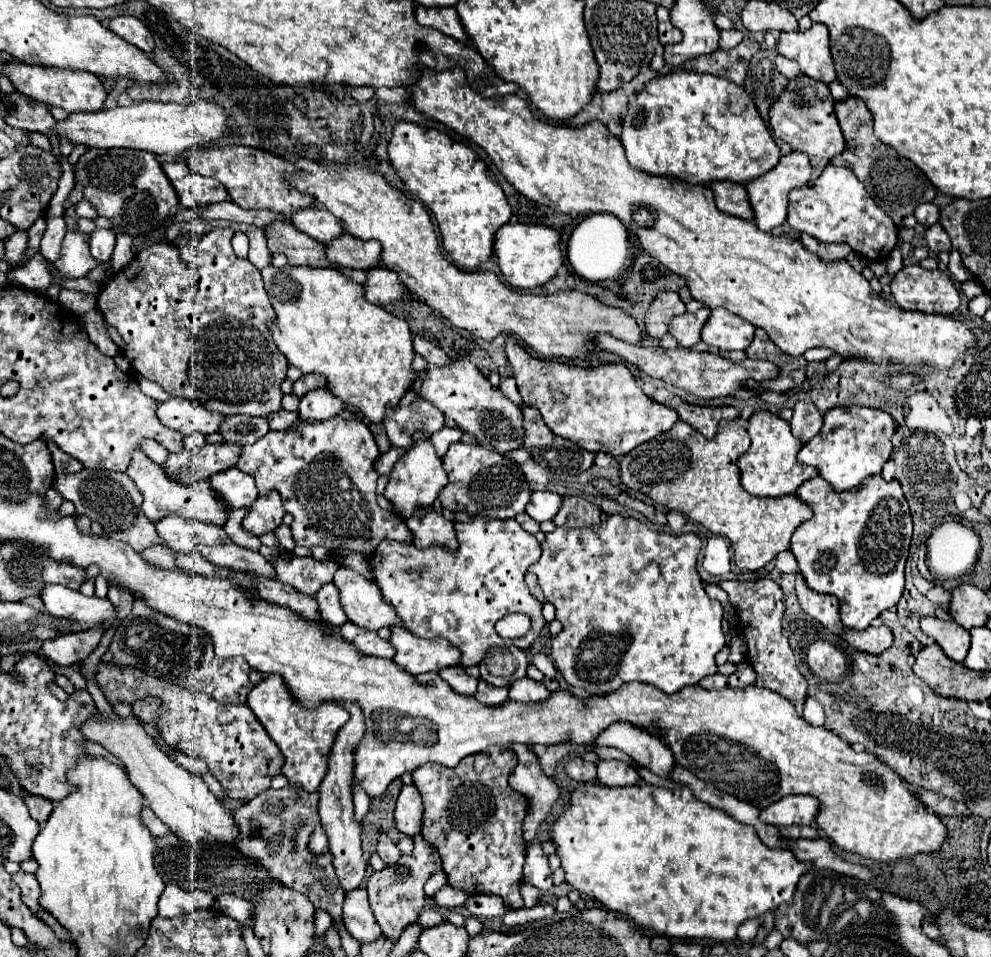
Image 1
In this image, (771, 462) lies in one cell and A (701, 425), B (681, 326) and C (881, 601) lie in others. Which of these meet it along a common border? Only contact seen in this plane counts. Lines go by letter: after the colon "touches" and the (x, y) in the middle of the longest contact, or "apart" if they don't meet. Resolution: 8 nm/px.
A: apart
B: apart
C: touches (805, 481)

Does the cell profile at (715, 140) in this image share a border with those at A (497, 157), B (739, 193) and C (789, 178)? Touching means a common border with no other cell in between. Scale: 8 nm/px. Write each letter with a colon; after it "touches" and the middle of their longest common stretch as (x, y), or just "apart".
A: touches (655, 174)
B: touches (727, 180)
C: touches (766, 171)

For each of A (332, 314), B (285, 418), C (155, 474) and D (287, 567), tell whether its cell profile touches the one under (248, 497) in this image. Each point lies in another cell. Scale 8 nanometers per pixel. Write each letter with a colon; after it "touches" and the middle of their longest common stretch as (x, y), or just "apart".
A: apart
B: apart
C: touches (217, 495)
D: apart

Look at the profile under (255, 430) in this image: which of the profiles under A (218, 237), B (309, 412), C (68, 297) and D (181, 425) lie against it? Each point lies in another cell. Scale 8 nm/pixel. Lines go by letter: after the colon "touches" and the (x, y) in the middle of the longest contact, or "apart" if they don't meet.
A: touches (245, 414)
B: apart
C: apart
D: touches (221, 423)

